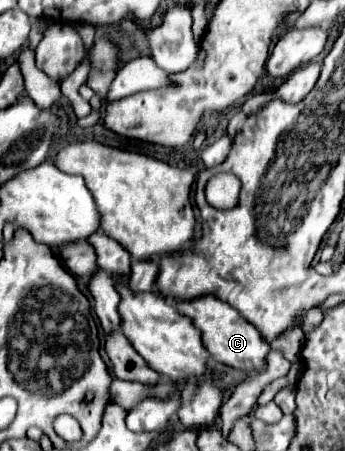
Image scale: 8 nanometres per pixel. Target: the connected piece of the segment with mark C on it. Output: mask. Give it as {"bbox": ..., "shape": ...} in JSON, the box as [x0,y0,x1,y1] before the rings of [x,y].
{"bbox":[178,295,270,371],"shape":[[[206,295],[194,301],[180,303],[178,311],[196,321],[196,327],[200,327],[202,331],[204,345],[208,345],[208,351],[212,353],[214,361],[242,371],[262,371],[266,367],[266,355],[270,351],[270,343],[264,341],[260,331],[226,301],[220,301],[214,295]]]}

